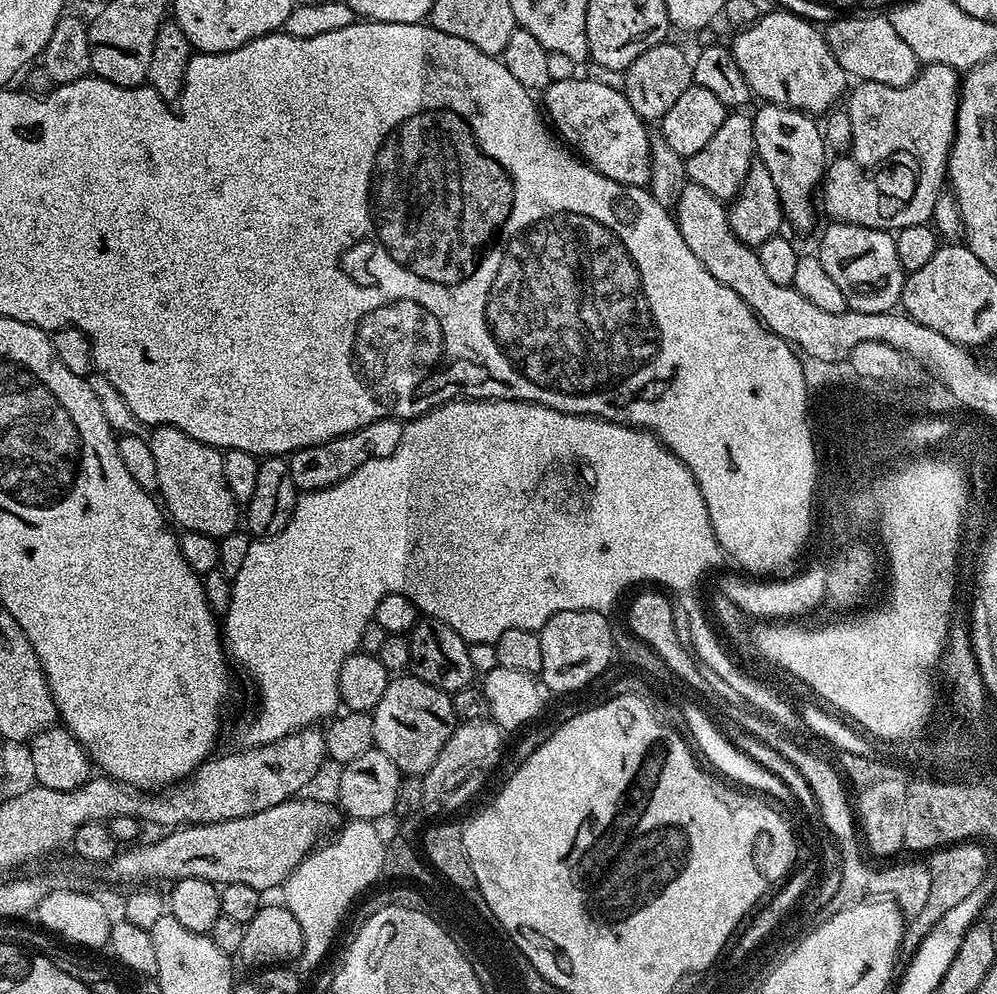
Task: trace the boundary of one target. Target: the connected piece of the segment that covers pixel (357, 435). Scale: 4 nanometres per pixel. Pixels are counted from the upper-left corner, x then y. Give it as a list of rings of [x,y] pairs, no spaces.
[[[387,416],[370,426],[362,426],[330,442],[299,448],[287,457],[290,478],[294,478],[294,486],[301,493],[320,492],[323,488],[333,488],[338,482],[342,482],[342,478],[350,478],[350,474],[354,474],[354,470],[358,470],[362,462],[370,462],[374,458],[386,458],[394,454],[403,433],[404,424],[392,416]]]

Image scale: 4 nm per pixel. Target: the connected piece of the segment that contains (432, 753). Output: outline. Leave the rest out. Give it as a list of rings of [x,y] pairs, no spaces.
[[[400,674],[389,679],[386,694],[382,694],[382,702],[378,702],[378,706],[372,709],[370,715],[374,726],[375,747],[380,748],[382,754],[386,754],[386,758],[390,758],[390,762],[400,768],[401,773],[409,776],[423,777],[429,772],[454,729],[451,695],[411,674]]]

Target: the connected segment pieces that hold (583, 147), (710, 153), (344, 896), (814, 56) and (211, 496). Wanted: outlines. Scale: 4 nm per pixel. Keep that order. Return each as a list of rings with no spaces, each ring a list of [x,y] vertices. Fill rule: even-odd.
[[[573,78],[566,82],[554,80],[547,88],[543,89],[544,104],[542,100],[542,108],[551,127],[558,133],[559,139],[567,147],[575,150],[585,164],[598,170],[598,174],[602,174],[606,178],[614,178],[614,182],[626,186],[645,187],[652,178],[652,147],[650,146],[649,125],[636,113],[634,106],[630,106],[630,102],[621,89],[606,86],[591,78],[580,79]]]
[[[729,111],[722,126],[718,126],[716,133],[710,137],[710,142],[706,142],[706,146],[702,146],[698,154],[685,159],[684,171],[687,179],[702,186],[702,190],[708,190],[714,198],[725,202],[731,201],[732,197],[740,192],[740,187],[744,185],[744,179],[748,177],[748,171],[754,163],[754,128],[753,117],[747,111]]]
[[[348,820],[332,838],[336,840],[329,839],[309,852],[308,857],[284,881],[282,904],[298,920],[304,939],[304,949],[298,959],[302,967],[316,968],[323,962],[336,936],[336,927],[344,911],[351,906],[352,899],[363,888],[381,879],[376,873],[376,867],[378,858],[384,852],[386,840],[380,837],[376,828],[379,827],[370,820]]]
[[[775,10],[763,13],[756,23],[739,29],[735,35],[736,37],[730,41],[730,47],[753,97],[761,96],[761,101],[793,108],[794,111],[807,114],[817,114],[816,112],[827,114],[841,103],[849,87],[850,77],[834,58],[825,33],[811,20],[804,20],[787,10]]]
[[[165,424],[153,427],[151,432],[147,441],[158,466],[158,496],[171,523],[181,524],[179,527],[186,532],[217,538],[237,531],[238,505],[230,494],[230,486],[226,486],[226,474],[222,474],[224,452]]]

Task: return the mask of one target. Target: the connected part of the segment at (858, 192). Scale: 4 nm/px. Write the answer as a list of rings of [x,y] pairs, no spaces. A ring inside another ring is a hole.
[[[925,64],[906,86],[886,86],[882,82],[862,80],[855,85],[856,89],[853,87],[847,93],[852,160],[833,159],[827,165],[822,194],[824,192],[824,212],[832,216],[828,218],[845,224],[865,224],[867,228],[899,230],[915,224],[927,224],[935,217],[936,204],[945,195],[949,179],[948,162],[956,140],[961,83],[962,76],[957,69],[945,64]]]

